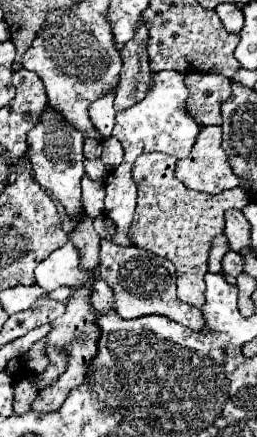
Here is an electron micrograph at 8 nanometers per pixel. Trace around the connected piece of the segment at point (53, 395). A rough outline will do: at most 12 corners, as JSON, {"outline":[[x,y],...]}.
{"outline":[[91,282],[75,288],[47,344],[67,348],[65,374],[33,402],[55,412],[97,354]]}

